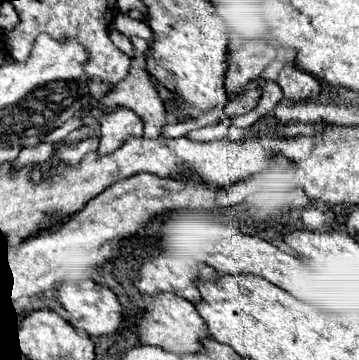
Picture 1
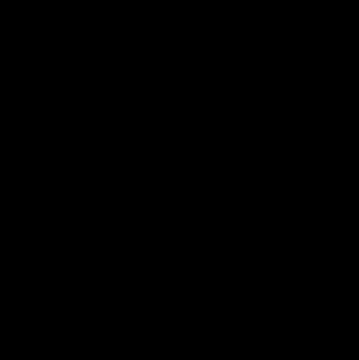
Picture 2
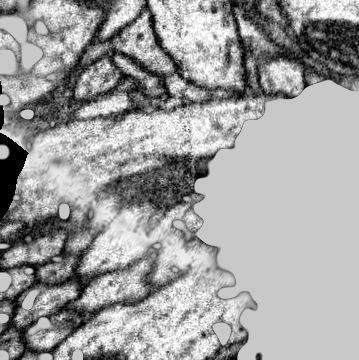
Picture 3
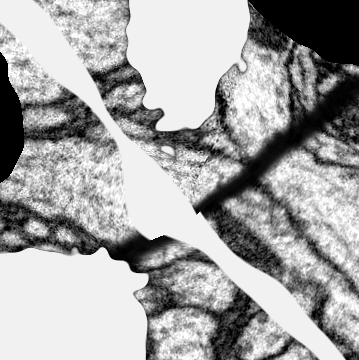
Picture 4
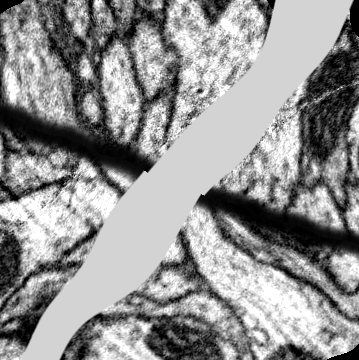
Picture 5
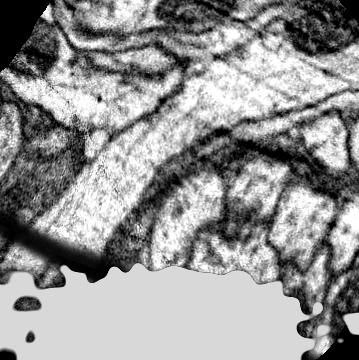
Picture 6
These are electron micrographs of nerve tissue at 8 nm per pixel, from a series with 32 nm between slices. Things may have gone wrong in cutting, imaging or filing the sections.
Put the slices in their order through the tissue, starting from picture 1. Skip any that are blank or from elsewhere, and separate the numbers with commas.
1, 3, 4, 5, 6

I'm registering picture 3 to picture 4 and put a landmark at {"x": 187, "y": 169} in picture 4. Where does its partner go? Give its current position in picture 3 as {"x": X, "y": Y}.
{"x": 176, "y": 126}

